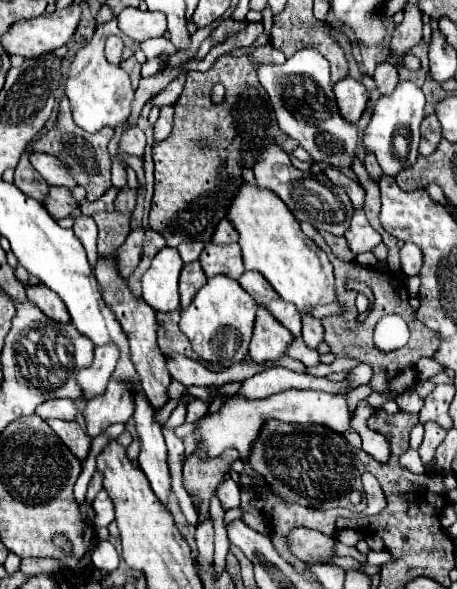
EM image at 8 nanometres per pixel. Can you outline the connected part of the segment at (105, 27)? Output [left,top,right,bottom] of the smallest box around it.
[67,19,135,133]

